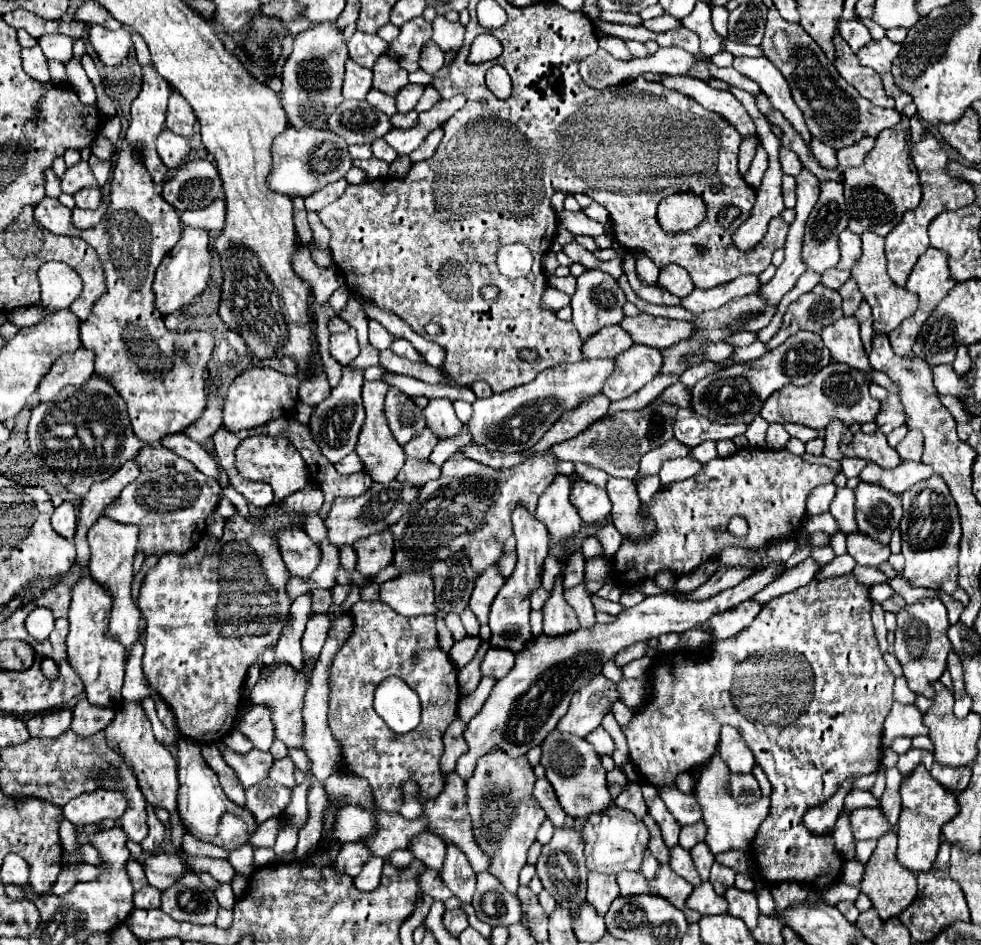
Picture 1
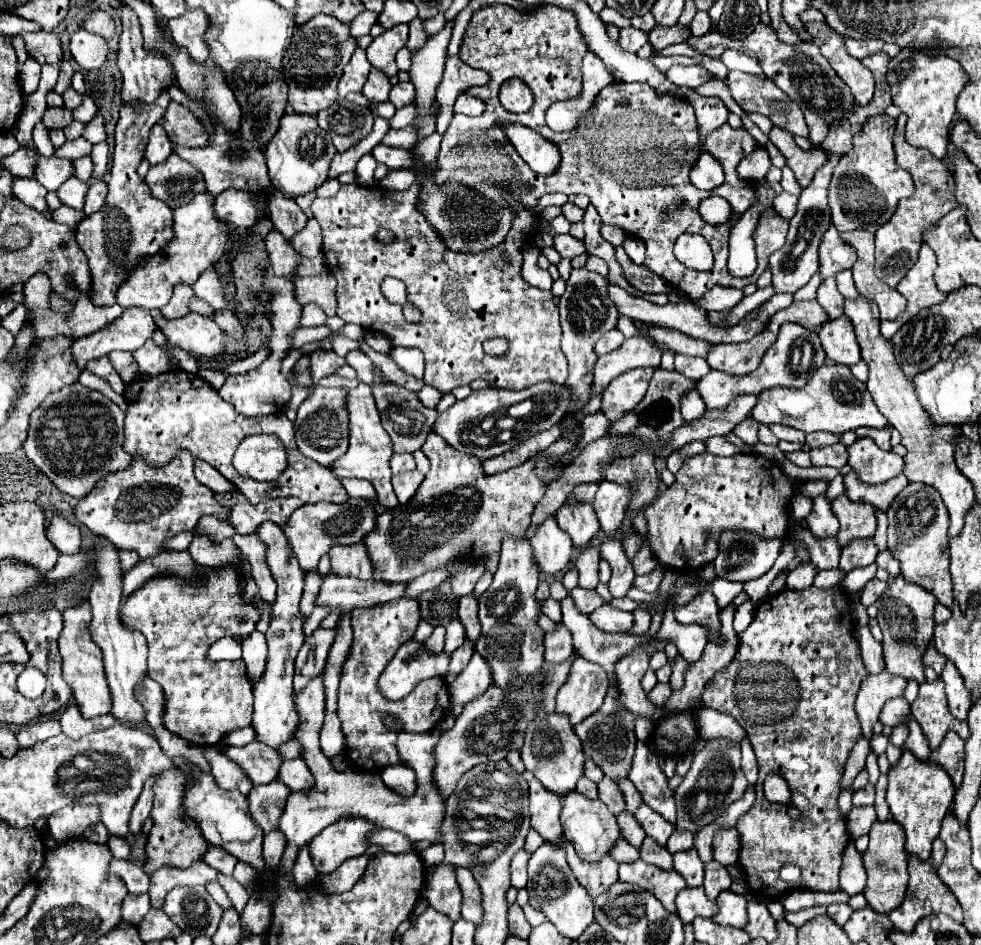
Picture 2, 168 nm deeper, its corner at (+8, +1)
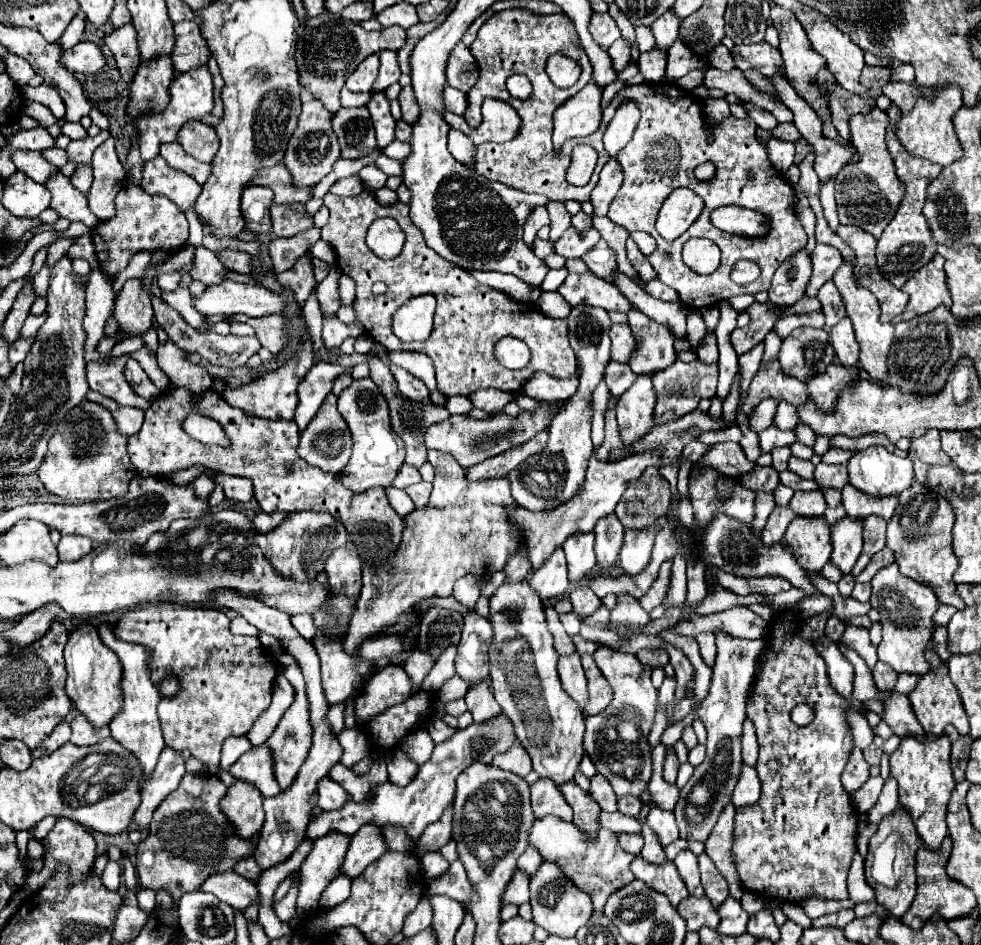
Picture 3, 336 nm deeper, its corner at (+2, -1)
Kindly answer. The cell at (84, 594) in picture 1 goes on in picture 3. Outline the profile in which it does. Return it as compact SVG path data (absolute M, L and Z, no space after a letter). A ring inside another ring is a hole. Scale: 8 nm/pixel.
M86 622L86 624L76 624L76 628L70 632L68 644L64 648L64 658L68 670L68 680L66 680L68 696L92 726L108 724L122 708L122 690L120 690L122 666L118 662L118 656L102 644L96 626Z

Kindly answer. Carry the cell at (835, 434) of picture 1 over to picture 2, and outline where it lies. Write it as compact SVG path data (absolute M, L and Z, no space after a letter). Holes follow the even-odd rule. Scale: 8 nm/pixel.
M832 444L832 446L824 446L820 450L810 450L810 458L814 466L832 466L832 468L842 468L846 466L848 454L846 454L846 446L842 444Z

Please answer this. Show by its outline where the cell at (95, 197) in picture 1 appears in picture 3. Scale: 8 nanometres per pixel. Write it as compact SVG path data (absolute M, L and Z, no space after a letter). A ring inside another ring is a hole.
M62 172L52 176L46 182L46 188L52 192L52 202L50 208L54 208L60 216L68 220L80 220L88 228L94 228L100 220L90 212L88 202L86 202L86 192L80 192L72 186L70 178L66 178Z

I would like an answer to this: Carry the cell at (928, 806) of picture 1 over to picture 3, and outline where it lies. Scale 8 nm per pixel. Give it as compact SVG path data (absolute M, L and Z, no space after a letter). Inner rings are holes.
M910 736L902 738L898 750L890 756L890 770L892 770L892 776L898 780L900 804L910 812L924 846L930 850L938 850L938 846L948 834L946 806L952 794L952 788L956 786L952 778L952 768L950 768L948 736L930 738L928 742L918 742L916 738L910 738ZM938 742L946 742L946 750Z

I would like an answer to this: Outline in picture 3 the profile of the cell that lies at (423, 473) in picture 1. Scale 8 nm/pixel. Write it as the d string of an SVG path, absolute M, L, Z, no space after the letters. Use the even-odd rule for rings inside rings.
M418 482L418 484L410 486L410 488L406 488L404 492L412 498L412 502L416 504L416 508L422 508L422 506L428 504L428 496L432 492L432 484L430 482Z

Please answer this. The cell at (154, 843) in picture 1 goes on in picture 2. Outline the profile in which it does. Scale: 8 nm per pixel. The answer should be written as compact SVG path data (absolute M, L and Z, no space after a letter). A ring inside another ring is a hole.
M152 776L152 778L146 780L144 790L142 790L142 794L140 794L140 798L138 798L134 810L132 810L132 816L130 816L130 832L132 832L132 834L138 834L138 832L142 830L144 820L150 816L152 800L154 800L154 790L152 790L154 782L156 782L156 776Z

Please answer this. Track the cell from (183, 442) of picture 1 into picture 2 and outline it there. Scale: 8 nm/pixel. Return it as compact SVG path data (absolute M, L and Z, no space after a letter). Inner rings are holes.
M196 460L196 478L198 478L204 486L208 486L210 490L214 490L216 494L224 494L224 492L232 492L232 490L234 490L232 482L228 482L218 470L210 468L208 462Z

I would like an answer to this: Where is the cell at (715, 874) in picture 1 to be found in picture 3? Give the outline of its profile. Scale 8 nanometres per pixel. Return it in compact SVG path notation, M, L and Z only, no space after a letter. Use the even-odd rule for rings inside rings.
M700 854L698 860L700 860L700 874L702 874L702 886L706 890L706 896L710 898L712 906L718 908L730 894L728 884L724 876L718 872L718 868L714 868L714 862L706 854Z

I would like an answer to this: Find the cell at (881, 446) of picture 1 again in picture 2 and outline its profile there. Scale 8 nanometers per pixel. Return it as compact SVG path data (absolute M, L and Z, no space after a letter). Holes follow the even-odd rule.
M858 438L848 448L848 464L864 484L888 482L904 468L902 456L894 454L892 450L880 450L872 438Z

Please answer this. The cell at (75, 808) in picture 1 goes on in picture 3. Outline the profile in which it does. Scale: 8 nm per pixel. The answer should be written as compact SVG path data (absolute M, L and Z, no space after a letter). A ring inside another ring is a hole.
M58 818L56 826L50 830L48 838L42 844L44 844L44 868L40 872L28 874L22 888L31 890L42 888L46 884L46 880L52 876L56 864L60 864L60 862L70 866L72 880L86 880L90 876L92 864L94 864L94 858L96 858L96 842L94 842L92 832L88 828L82 828L82 824L74 824L72 820Z

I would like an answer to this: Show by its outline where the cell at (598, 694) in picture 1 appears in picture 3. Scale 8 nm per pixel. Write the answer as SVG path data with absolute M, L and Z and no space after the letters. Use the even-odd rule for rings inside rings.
M590 654L582 656L582 666L584 666L586 678L588 678L588 702L584 706L584 712L588 716L592 716L592 714L602 712L610 704L610 700L612 700L612 688L606 682L606 678L602 676L602 672L598 670L598 666L594 664Z

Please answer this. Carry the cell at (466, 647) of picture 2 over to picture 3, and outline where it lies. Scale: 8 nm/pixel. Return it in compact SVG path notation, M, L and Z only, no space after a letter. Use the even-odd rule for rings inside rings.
M454 674L454 676L438 690L438 696L440 696L440 700L442 700L444 704L448 704L448 702L452 702L452 700L464 698L466 690L468 690L468 682L462 680L458 674Z

